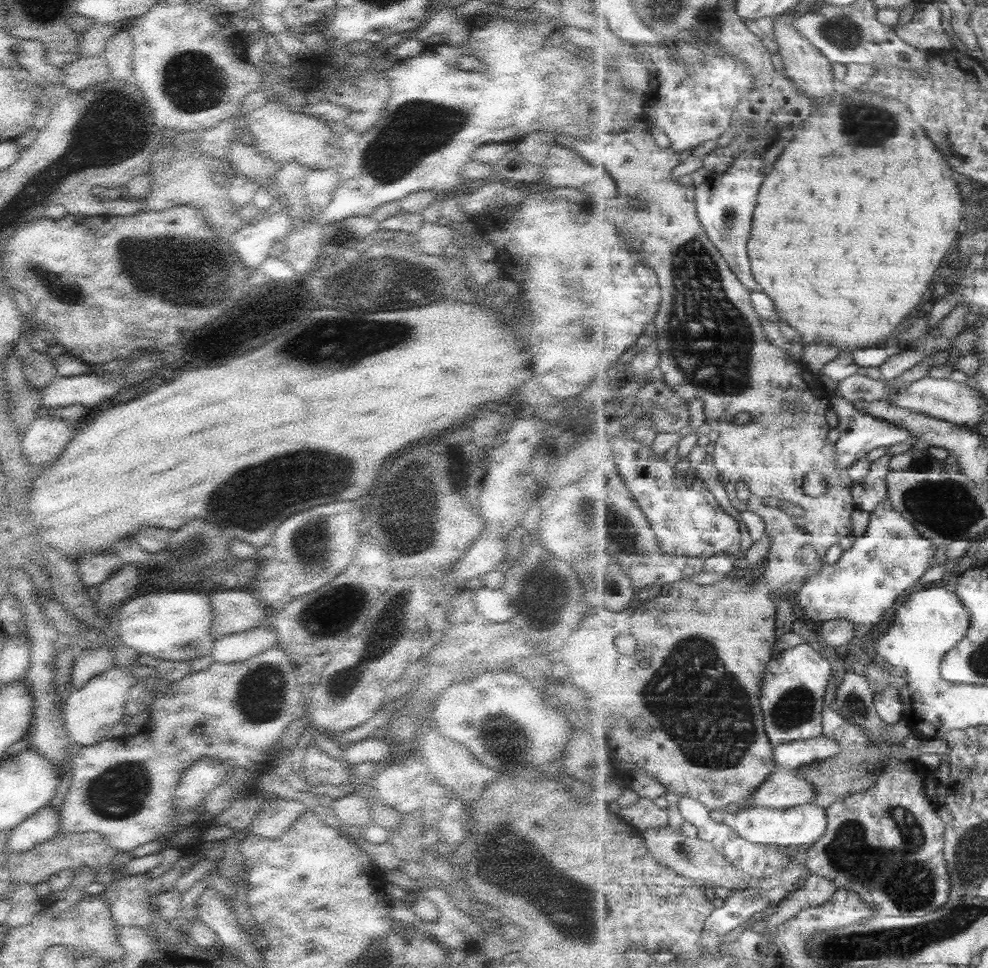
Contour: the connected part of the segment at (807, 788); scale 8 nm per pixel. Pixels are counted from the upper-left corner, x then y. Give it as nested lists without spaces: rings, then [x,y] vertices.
[[[779,767],[774,775],[753,794],[753,807],[765,807],[774,809],[797,808],[809,803],[813,803],[816,797],[816,788],[801,778],[797,771],[785,767]]]

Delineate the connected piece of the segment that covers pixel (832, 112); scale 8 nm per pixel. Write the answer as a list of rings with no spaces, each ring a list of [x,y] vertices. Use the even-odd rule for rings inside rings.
[[[866,85],[860,90],[849,90],[832,100],[817,103],[816,110],[804,120],[804,134],[798,134],[790,146],[786,146],[786,152],[776,162],[774,172],[770,172],[770,180],[766,180],[754,220],[754,232],[750,240],[750,256],[754,260],[753,274],[760,282],[761,292],[766,292],[776,300],[776,308],[780,312],[780,318],[788,323],[801,335],[804,344],[832,344],[844,352],[876,347],[878,342],[892,336],[898,326],[910,316],[924,300],[924,296],[930,292],[930,284],[934,282],[938,268],[950,254],[952,246],[958,242],[958,236],[962,234],[964,224],[964,196],[960,182],[954,176],[953,165],[948,164],[944,154],[936,148],[936,142],[928,138],[925,126],[914,122],[912,112],[902,104],[888,100],[882,94],[870,92]]]

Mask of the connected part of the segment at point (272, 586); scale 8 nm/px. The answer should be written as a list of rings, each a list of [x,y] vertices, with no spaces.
[[[356,500],[321,504],[290,516],[284,524],[280,524],[272,538],[271,544],[276,547],[276,555],[266,558],[270,562],[257,572],[258,578],[252,587],[270,609],[277,612],[286,608],[292,600],[332,582],[346,570],[355,556],[362,539],[362,528],[358,528],[362,516],[362,504]]]

